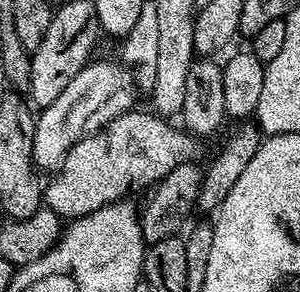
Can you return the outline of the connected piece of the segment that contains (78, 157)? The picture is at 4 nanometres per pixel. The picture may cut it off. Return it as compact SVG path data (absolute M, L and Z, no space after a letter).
M129 110L92 136L82 138L55 169L52 181L42 188L43 203L55 216L71 222L79 216L94 214L107 204L123 200L132 183L151 189L176 164L193 159L197 141L179 127L171 128L167 119L148 112Z

